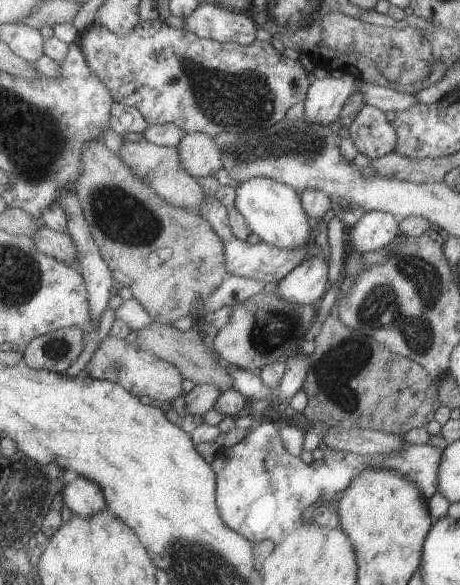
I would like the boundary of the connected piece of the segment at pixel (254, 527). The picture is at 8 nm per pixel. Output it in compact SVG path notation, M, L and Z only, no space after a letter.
M263 421L254 424L250 432L240 442L220 449L220 452L215 455L210 465L215 475L216 505L223 524L229 526L237 534L241 534L243 538L246 538L252 544L261 542L261 540L271 540L271 542L279 544L292 530L295 530L299 525L305 524L301 514L303 514L303 510L307 506L324 500L329 501L337 493L341 494L364 469L391 469L402 474L411 482L414 482L419 492L426 500L429 500L438 491L436 487L436 470L440 463L441 453L442 451L433 448L427 443L422 445L406 444L402 446L402 449L394 453L372 455L346 453L327 447L323 451L323 457L320 460L305 463L299 457L291 456L284 449L274 422Z

